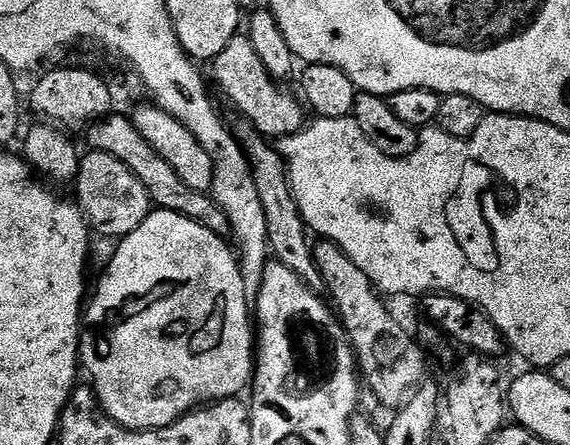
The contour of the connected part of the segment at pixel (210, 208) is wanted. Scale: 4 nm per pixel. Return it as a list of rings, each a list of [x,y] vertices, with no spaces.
[[[117,116],[102,117],[100,121],[88,126],[88,148],[98,153],[115,155],[115,159],[119,159],[119,163],[126,165],[140,179],[143,187],[147,187],[150,202],[156,208],[175,211],[187,219],[198,221],[200,225],[207,225],[211,231],[215,231],[221,237],[232,238],[231,223],[212,196],[187,187],[187,183],[183,183],[183,179],[179,179],[179,175],[175,175],[175,167],[171,167],[171,163],[167,163],[167,159],[163,159],[163,155],[159,155],[159,151],[155,151],[155,147],[151,147],[151,143],[147,143],[147,139],[143,139],[143,135],[139,135],[132,120],[128,116]]]

